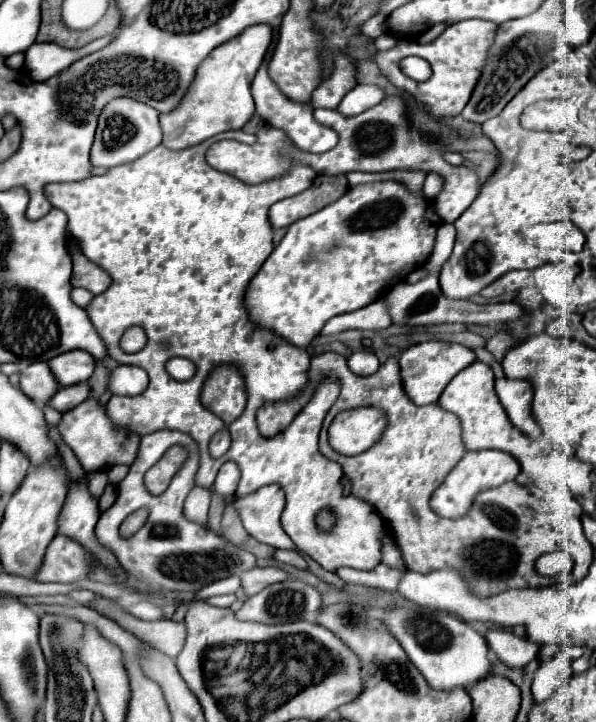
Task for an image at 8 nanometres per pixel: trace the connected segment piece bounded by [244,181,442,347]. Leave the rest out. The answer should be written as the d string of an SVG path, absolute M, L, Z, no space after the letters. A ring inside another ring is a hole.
M398 181L350 185L340 199L288 227L280 245L248 283L244 295L248 319L254 325L274 331L290 345L308 347L330 317L350 313L378 301L388 293L388 289L392 289L392 285L404 281L408 273L422 267L432 255L440 225L442 219L438 217L434 203L408 191Z

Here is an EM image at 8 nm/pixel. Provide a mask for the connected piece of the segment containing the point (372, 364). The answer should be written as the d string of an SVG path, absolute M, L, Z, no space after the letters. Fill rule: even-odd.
M354 353L348 359L348 369L352 369L352 373L356 373L360 377L374 375L378 371L378 367L380 367L380 363L374 353Z

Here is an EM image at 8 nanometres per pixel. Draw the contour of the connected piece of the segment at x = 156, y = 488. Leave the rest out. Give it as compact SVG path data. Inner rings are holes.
M158 469L148 471L146 477L144 477L144 483L146 483L146 487L148 487L148 491L150 491L152 495L160 495L160 493L166 491L166 483L164 483L162 471L158 471Z

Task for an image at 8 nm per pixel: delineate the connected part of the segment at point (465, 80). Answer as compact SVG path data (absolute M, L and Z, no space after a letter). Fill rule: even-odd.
M466 19L452 23L438 39L432 43L402 43L396 45L390 51L382 51L374 61L382 69L382 73L402 91L414 95L418 101L422 101L432 115L438 117L454 117L462 112L468 103L473 89L486 65L488 49L494 41L498 25L484 19ZM408 55L418 55L426 59L432 67L432 75L426 81L414 81L406 77L400 69L400 59Z

